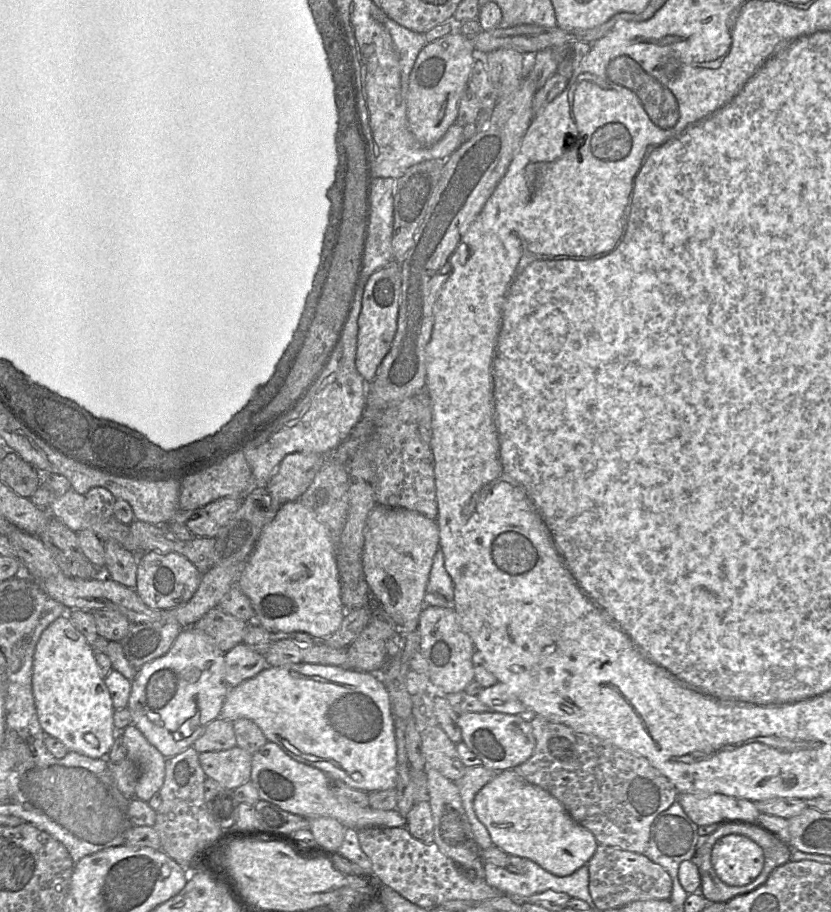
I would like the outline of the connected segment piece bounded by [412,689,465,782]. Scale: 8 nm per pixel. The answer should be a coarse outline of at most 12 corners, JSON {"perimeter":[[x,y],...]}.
{"perimeter":[[430,689],[413,695],[426,765],[454,782],[465,765]]}

